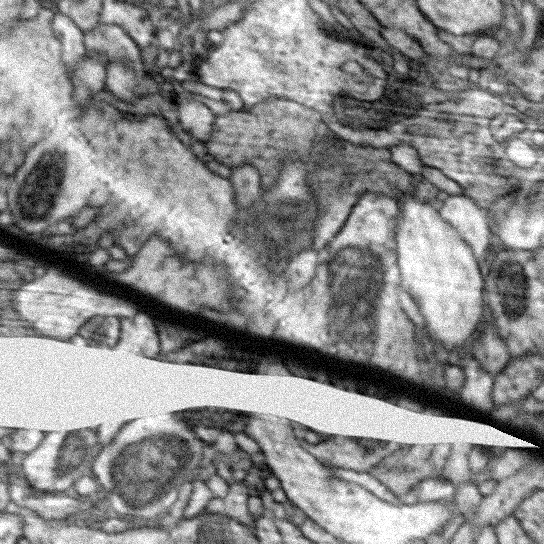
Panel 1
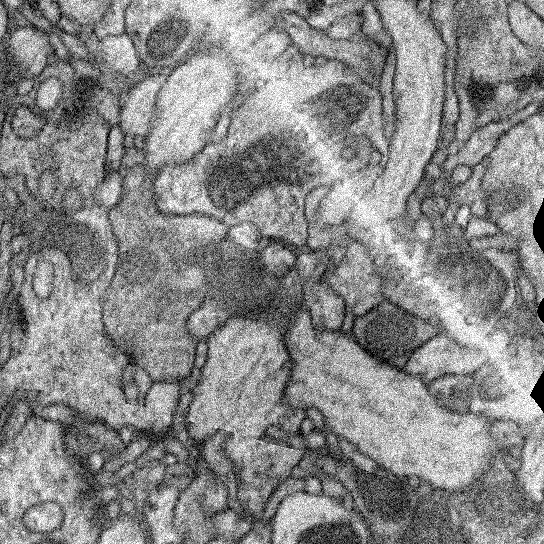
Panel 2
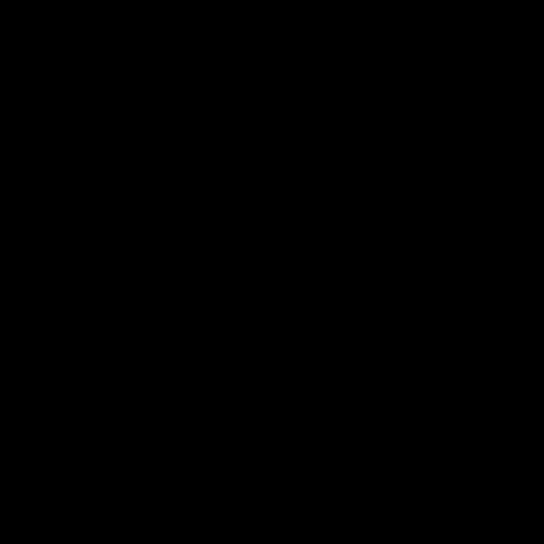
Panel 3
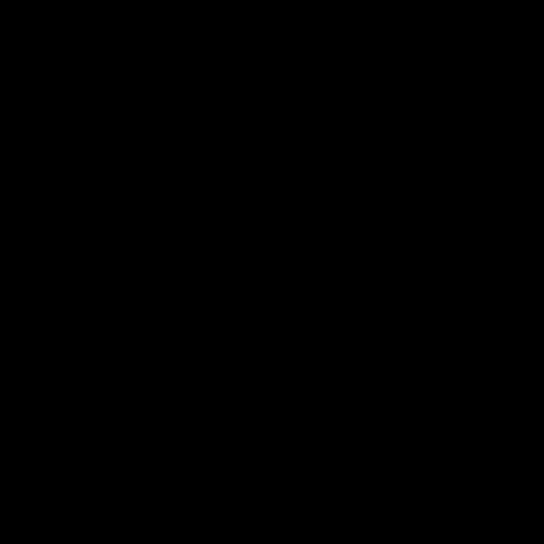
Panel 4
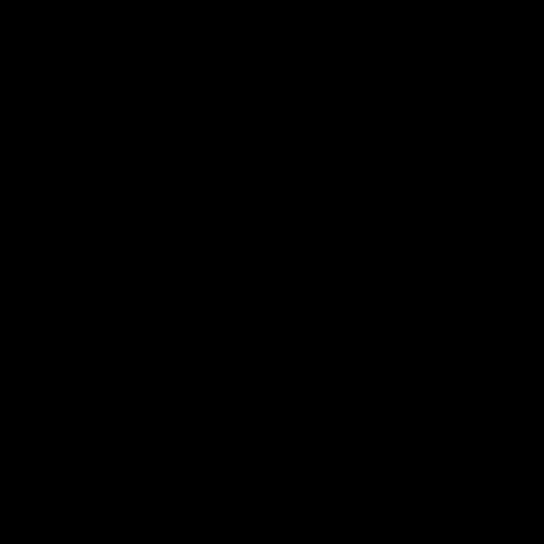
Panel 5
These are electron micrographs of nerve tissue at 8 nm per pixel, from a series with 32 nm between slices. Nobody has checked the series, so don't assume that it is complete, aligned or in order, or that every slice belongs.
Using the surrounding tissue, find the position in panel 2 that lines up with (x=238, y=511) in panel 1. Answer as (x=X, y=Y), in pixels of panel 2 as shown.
(x=473, y=187)

